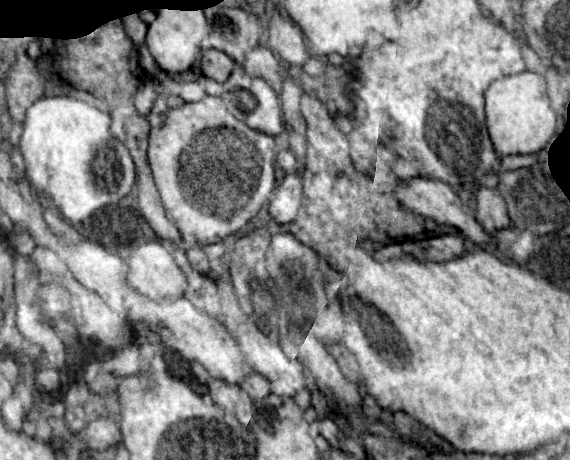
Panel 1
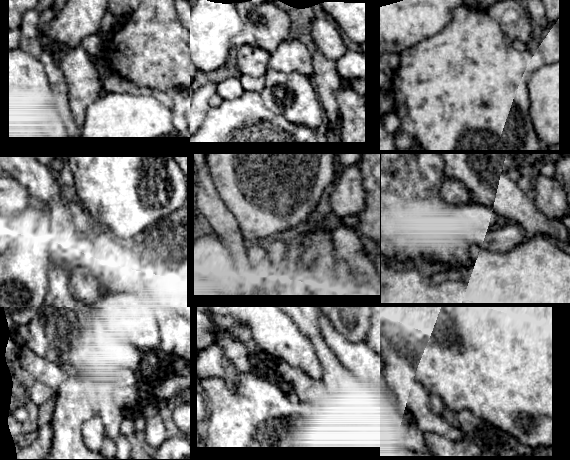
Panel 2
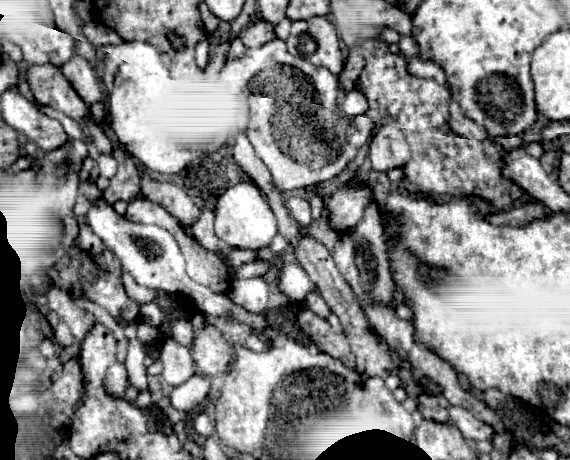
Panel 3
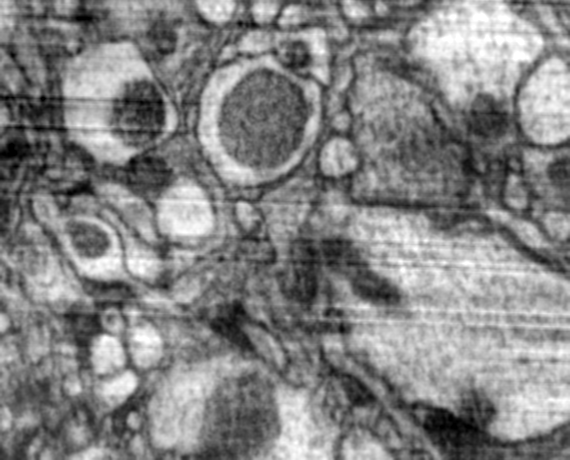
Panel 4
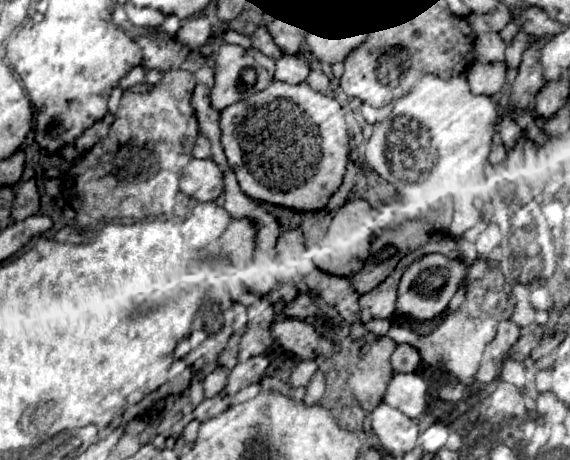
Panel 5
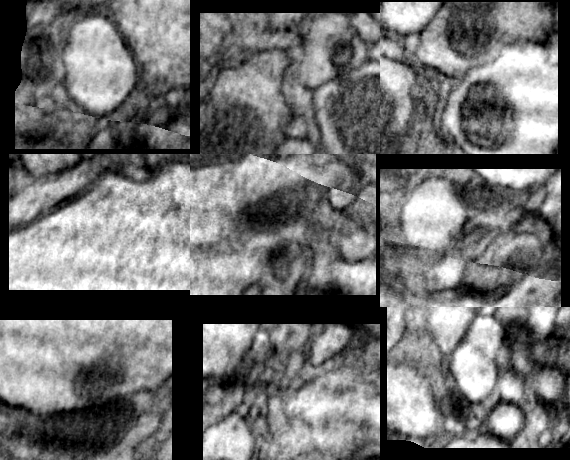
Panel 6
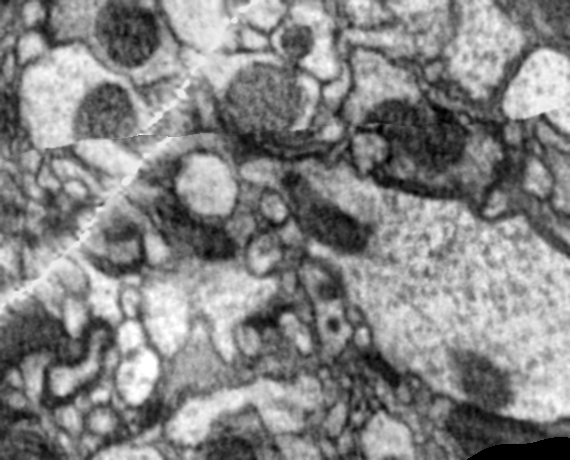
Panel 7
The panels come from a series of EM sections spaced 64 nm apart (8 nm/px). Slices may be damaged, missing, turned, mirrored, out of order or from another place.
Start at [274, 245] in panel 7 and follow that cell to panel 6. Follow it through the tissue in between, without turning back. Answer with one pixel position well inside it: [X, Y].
[354, 248]

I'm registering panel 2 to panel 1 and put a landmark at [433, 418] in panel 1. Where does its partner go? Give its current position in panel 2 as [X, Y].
[498, 414]

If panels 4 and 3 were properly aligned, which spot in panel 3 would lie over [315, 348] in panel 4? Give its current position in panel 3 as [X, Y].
[380, 341]

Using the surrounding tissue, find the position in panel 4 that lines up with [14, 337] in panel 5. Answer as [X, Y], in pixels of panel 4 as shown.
[500, 325]

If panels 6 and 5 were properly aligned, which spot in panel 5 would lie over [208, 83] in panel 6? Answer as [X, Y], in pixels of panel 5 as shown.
[111, 106]

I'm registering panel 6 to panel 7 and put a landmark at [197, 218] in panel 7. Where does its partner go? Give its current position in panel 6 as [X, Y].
[441, 244]

